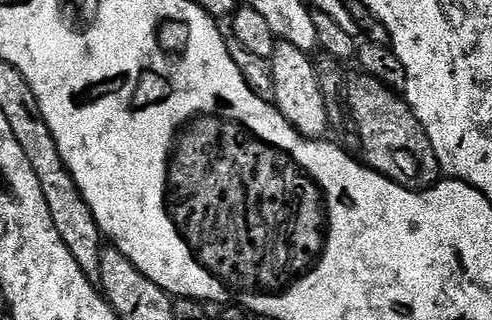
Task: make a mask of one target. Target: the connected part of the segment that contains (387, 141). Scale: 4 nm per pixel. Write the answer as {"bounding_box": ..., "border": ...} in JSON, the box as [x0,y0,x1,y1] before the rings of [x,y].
{"bounding_box":[349,74,440,190],"border":[[[358,74],[355,80],[353,77],[349,86],[350,116],[358,127],[358,137],[362,143],[360,152],[365,163],[375,168],[381,176],[387,176],[406,188],[425,190],[437,184],[440,169],[432,142],[428,142],[428,134],[424,134],[424,126],[420,126],[416,114],[412,114],[405,95],[365,74]]]}

